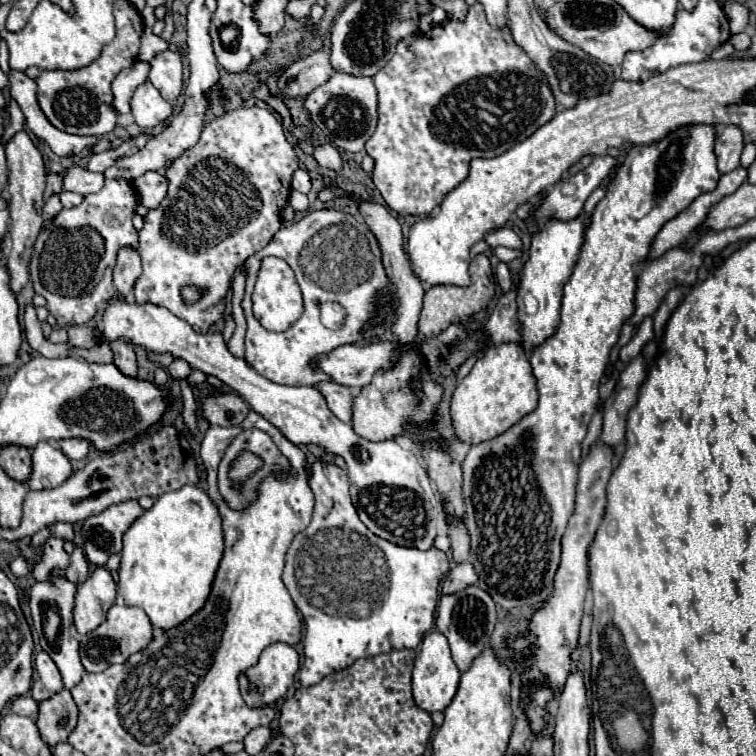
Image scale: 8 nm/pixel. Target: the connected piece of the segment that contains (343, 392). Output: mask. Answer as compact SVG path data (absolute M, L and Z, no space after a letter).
M315 383L313 385L323 399L327 401L327 407L331 409L331 413L343 421L343 423L351 423L351 405L353 405L353 397L349 393L347 387L337 385L337 383Z

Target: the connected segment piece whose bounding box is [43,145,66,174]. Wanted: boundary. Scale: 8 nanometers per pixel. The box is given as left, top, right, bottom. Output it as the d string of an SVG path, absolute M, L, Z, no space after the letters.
M49 146L45 148L45 155L43 155L45 158L48 158L49 160L49 166L45 167L46 173L49 171L52 171L54 173L64 173L66 169L62 165L61 158L59 158L57 155L55 155Z

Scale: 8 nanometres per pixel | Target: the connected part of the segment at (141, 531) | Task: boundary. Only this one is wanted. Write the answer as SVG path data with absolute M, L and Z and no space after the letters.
M185 485L177 491L163 493L155 501L155 505L149 511L145 511L123 535L117 593L125 605L141 607L149 615L153 627L159 627L163 631L173 629L205 607L205 601L211 593L213 577L223 557L223 549L225 543L221 531L221 517L217 513L215 503L203 489L195 485Z

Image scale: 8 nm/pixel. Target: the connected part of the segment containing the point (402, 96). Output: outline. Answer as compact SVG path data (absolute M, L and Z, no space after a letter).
M481 3L469 5L463 21L447 15L443 23L433 25L429 31L401 41L391 61L373 77L373 83L379 95L379 123L365 143L365 151L375 159L375 187L399 215L431 215L445 195L465 181L471 159L501 155L517 141L531 137L557 113L553 91L541 69L513 41L509 25L501 29L487 21Z

